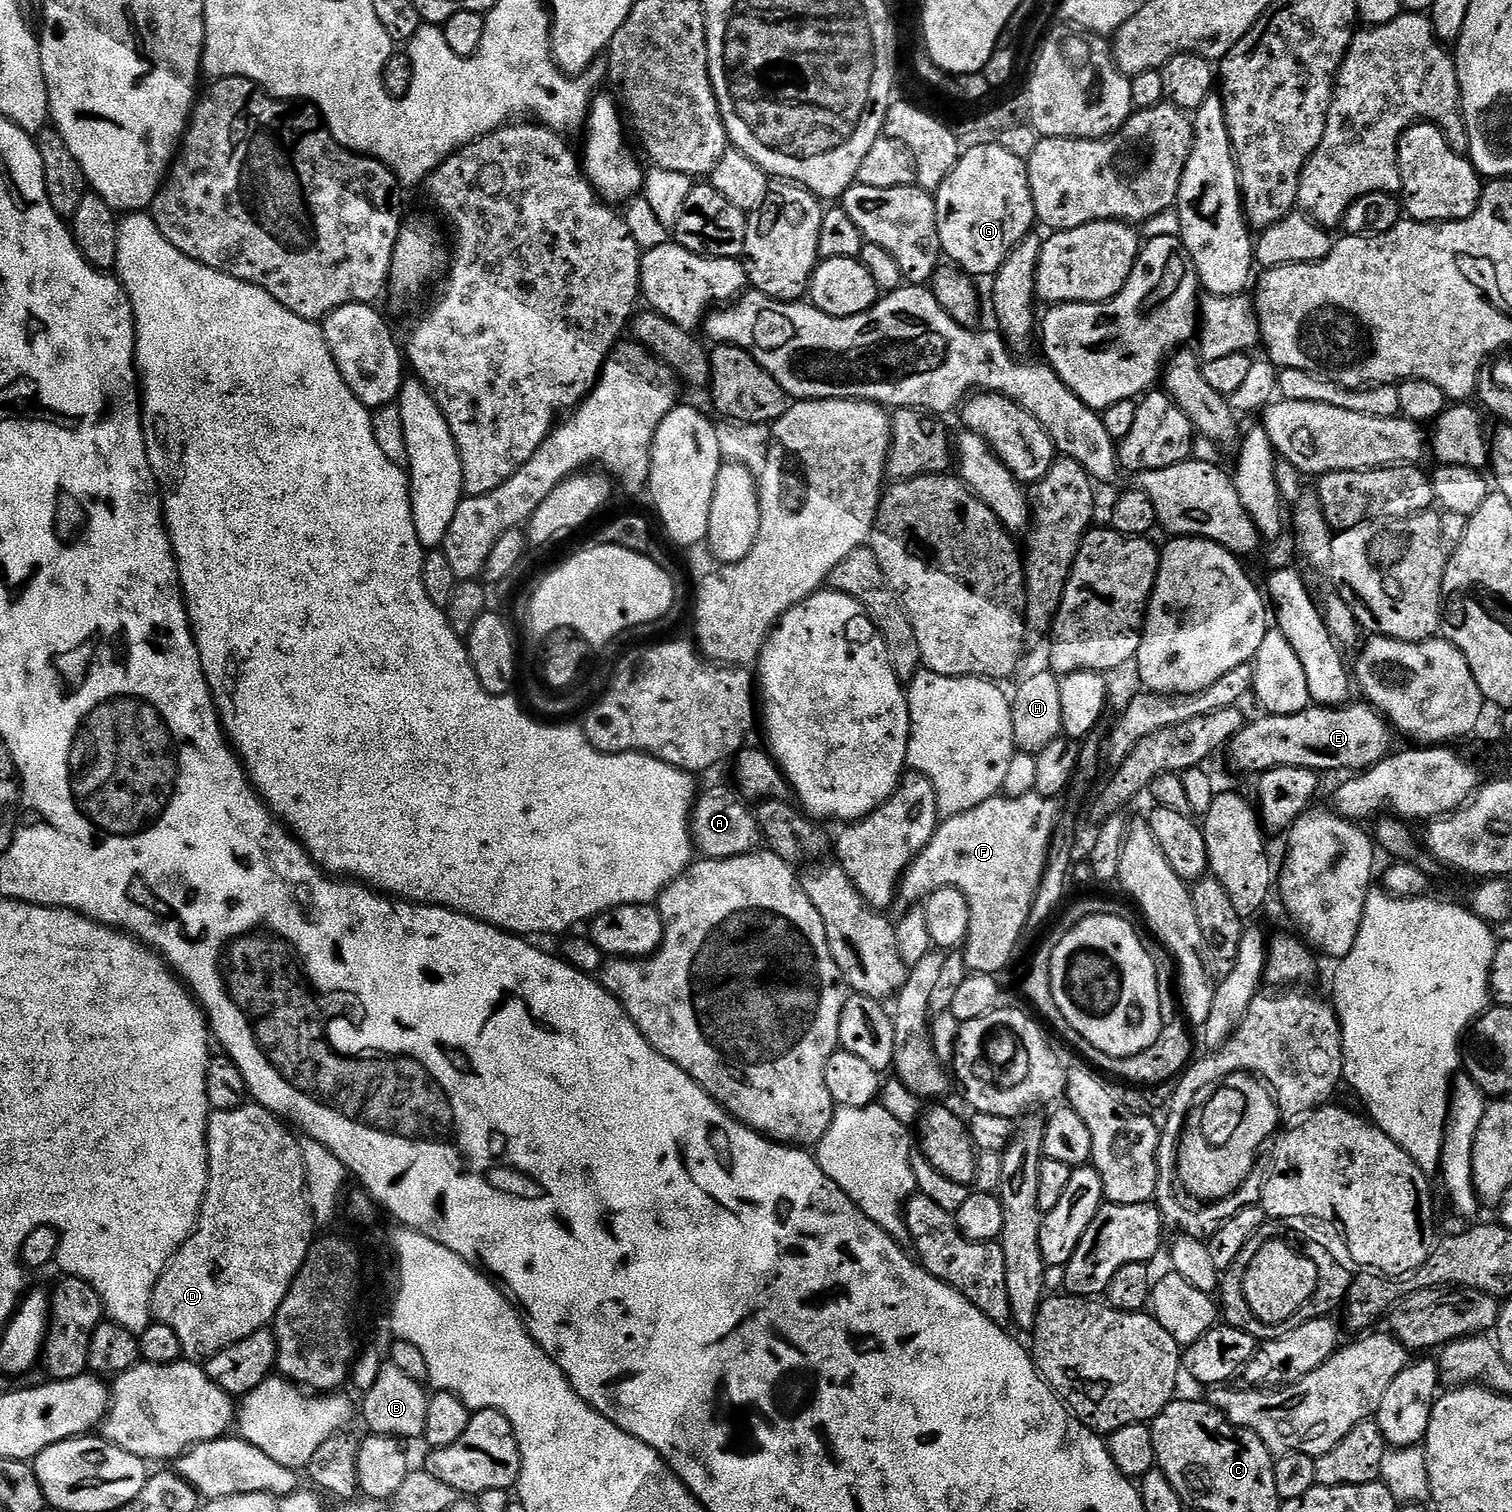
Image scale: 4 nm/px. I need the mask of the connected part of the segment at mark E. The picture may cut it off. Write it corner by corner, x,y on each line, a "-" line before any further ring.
1349,702
1339,708
1325,708
1323,706
1309,706
1300,709
1294,714
1260,714
1256,721
1245,723
1241,732
1226,745
1228,760
1240,772
1253,772
1259,774
1268,772
1278,766
1298,766
1308,768
1311,772
1325,774
1324,772
1340,772
1343,768
1356,768
1352,770
1367,770
1382,762
1394,751
1392,736
1394,729
1371,704
1367,702

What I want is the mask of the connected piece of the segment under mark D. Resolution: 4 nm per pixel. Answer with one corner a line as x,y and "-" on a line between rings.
245,1102
240,1108
226,1110
225,1112
213,1111
208,1117
208,1189
200,1207
200,1217
196,1220
196,1228
188,1241
177,1250
171,1262
164,1267
164,1273
152,1291
152,1314
159,1323
170,1326
174,1334
178,1334
178,1342
182,1342
184,1356
192,1362
206,1362
218,1350
226,1350
234,1342
242,1342
242,1338
250,1338
250,1334
259,1328
269,1327
276,1319
278,1306
282,1306
282,1298
286,1298
288,1287
294,1282
296,1271
308,1253
308,1247
314,1239
314,1221
312,1210
308,1206
308,1193
304,1187
304,1163
300,1140
292,1137
289,1125
281,1117
255,1102

